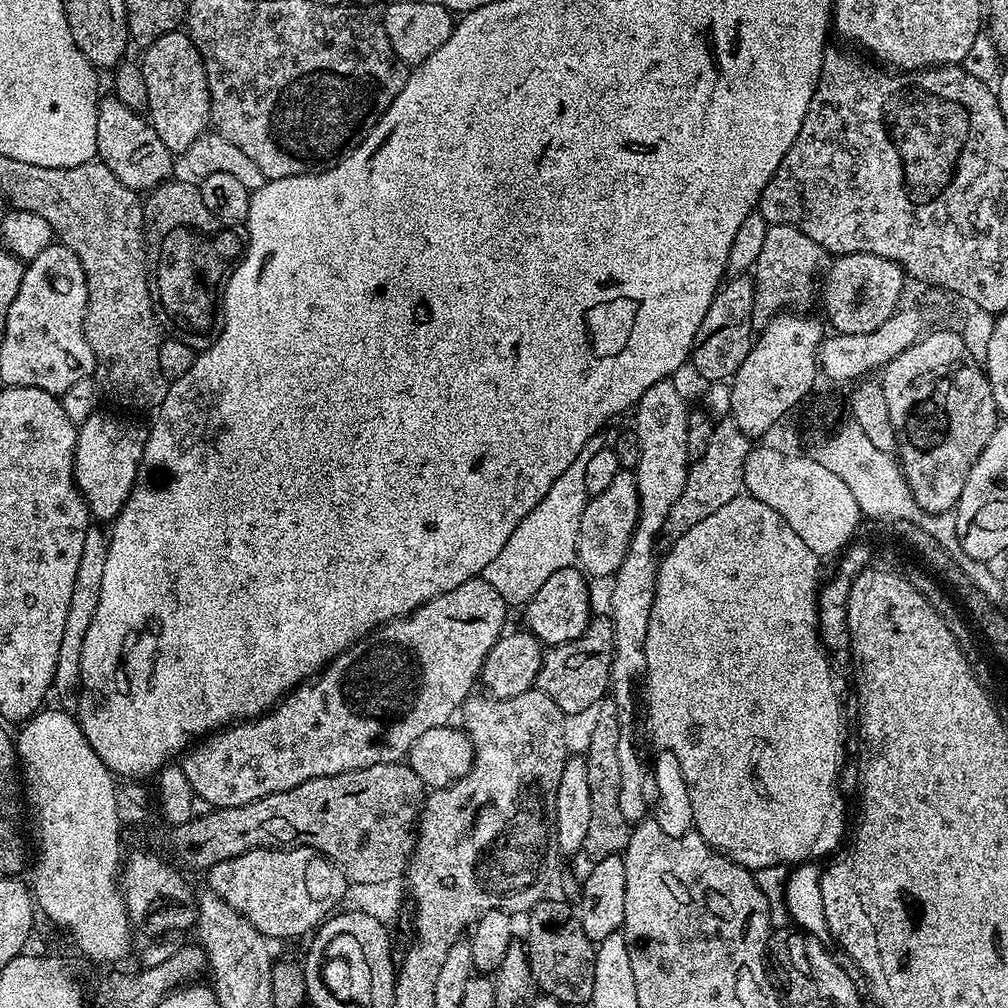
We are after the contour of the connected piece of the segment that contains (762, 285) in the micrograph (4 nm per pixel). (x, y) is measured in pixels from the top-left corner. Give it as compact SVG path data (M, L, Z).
M785 224L769 225L762 250L752 269L755 282L753 325L762 328L776 315L781 315L785 310L799 308L798 306L806 303L812 296L814 278L824 259L824 249L812 238L802 234L797 227Z

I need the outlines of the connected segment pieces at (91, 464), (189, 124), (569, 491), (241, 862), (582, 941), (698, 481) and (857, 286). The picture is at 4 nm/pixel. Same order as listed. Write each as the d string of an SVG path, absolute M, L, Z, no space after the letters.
M96 411L77 427L74 470L76 486L84 501L88 503L89 513L97 521L111 522L116 519L122 506L130 498L138 466L142 462L145 433L104 411Z
M177 30L170 34L162 34L149 48L143 49L142 63L140 69L146 78L146 98L148 106L146 109L147 119L152 125L152 129L166 142L168 149L173 154L182 154L201 134L209 127L212 115L212 103L208 93L208 79L202 58L194 46L194 42L188 37L187 31Z
M605 426L582 446L581 453L574 458L569 469L555 480L545 498L522 520L514 533L497 555L481 572L481 579L498 591L506 604L523 606L538 592L542 583L560 569L571 567L576 561L578 530L582 514L589 500L586 490L586 471L593 454L607 448L619 436L619 429Z
M259 848L250 850L233 860L218 862L207 869L207 887L217 892L238 914L269 938L284 940L287 936L304 936L315 933L321 923L341 907L344 895L350 889L350 881L344 871L336 867L328 857L313 848Z
M545 898L527 913L528 919L528 961L536 987L545 996L552 996L561 1005L587 1005L594 994L594 962L596 944L586 938L582 930L577 909L564 900Z
M731 418L717 419L712 429L710 446L706 446L706 454L695 457L694 463L688 469L688 481L678 502L674 502L674 506L670 506L670 514L666 514L663 535L675 538L686 534L690 526L702 522L702 518L714 514L714 510L719 510L721 506L726 506L726 502L741 495L746 458L753 447L753 441L746 434L742 434L742 430L738 430Z
M859 252L833 259L828 276L828 289L824 292L824 306L828 312L826 315L829 325L836 332L850 334L864 334L876 330L878 326L886 322L896 311L901 303L901 296L904 290L906 273L899 264L886 258L879 258L877 255Z

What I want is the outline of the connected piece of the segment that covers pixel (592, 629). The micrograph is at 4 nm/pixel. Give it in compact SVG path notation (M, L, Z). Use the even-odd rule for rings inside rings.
M597 615L578 638L549 647L545 651L536 687L546 694L546 698L553 700L554 706L558 706L565 717L573 718L587 708L595 709L605 699L612 683L613 658L614 626L607 615Z

